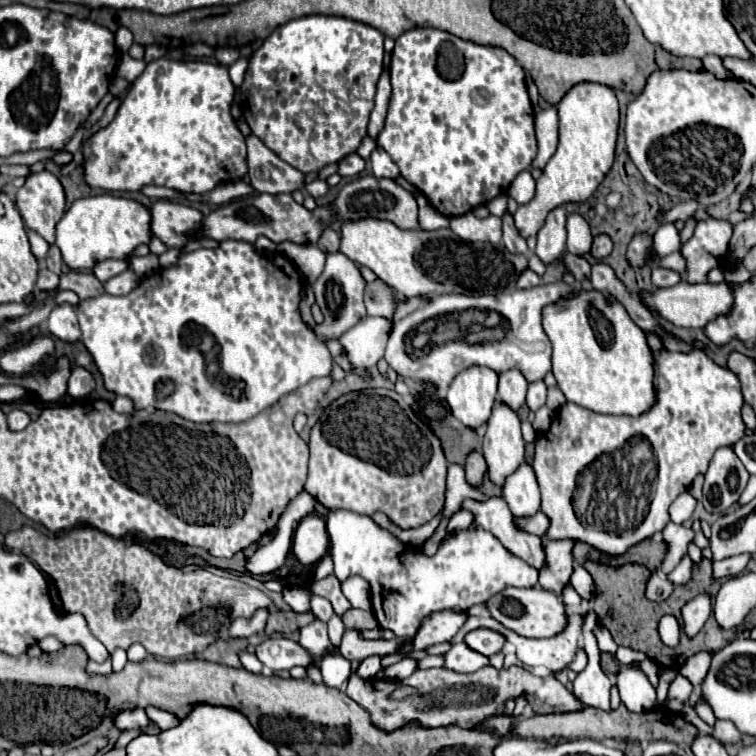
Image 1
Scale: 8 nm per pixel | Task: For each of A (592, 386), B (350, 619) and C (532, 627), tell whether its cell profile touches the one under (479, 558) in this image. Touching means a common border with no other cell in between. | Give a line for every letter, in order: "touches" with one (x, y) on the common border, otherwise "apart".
A: apart
B: touches (375, 617)
C: touches (510, 586)

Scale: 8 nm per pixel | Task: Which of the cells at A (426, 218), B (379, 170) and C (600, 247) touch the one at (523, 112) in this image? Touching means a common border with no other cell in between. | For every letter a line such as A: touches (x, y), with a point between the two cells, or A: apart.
A: touches (433, 206)
B: touches (391, 158)
C: apart

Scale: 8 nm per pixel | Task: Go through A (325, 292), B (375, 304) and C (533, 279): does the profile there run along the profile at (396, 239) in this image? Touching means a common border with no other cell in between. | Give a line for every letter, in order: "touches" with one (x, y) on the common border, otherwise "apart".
A: touches (348, 257)
B: touches (387, 285)
C: touches (518, 276)

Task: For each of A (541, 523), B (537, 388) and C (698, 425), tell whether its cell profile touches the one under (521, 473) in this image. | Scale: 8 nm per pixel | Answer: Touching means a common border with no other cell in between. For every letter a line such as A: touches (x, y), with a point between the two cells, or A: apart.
A: touches (527, 516)
B: apart
C: touches (537, 485)

